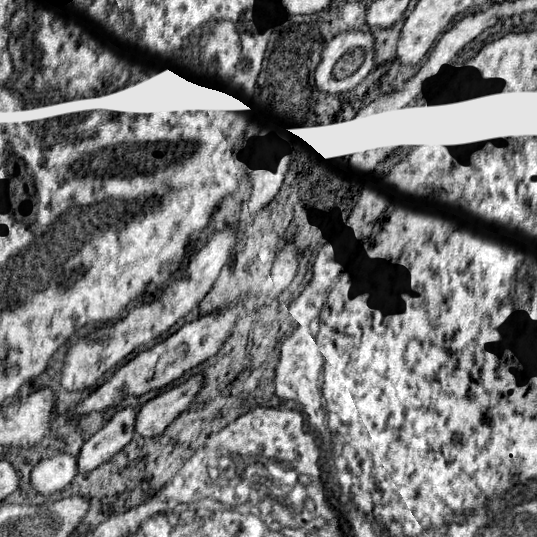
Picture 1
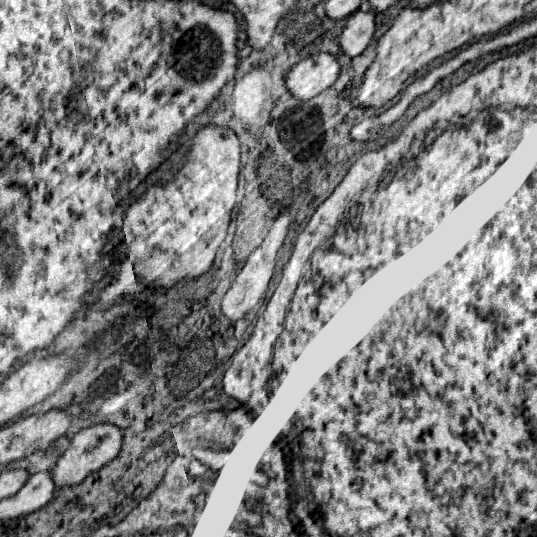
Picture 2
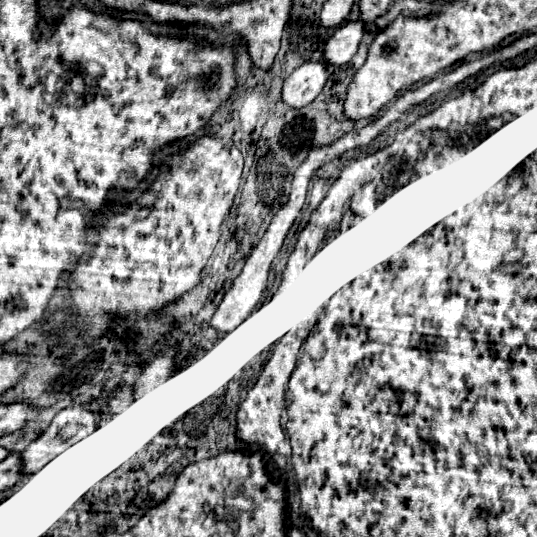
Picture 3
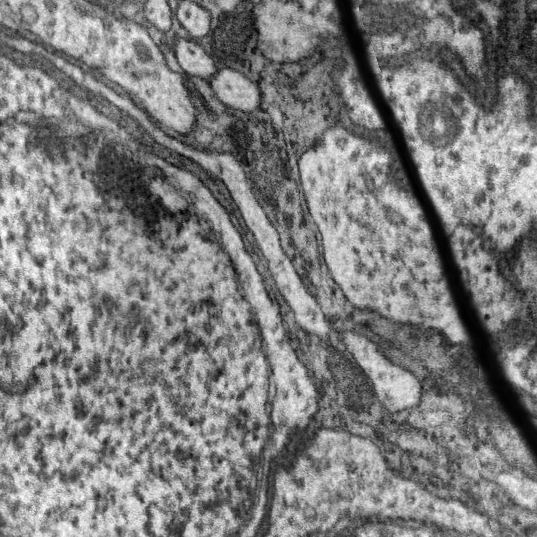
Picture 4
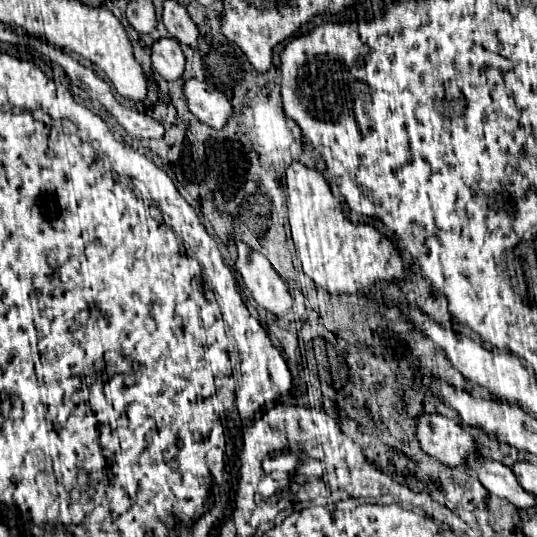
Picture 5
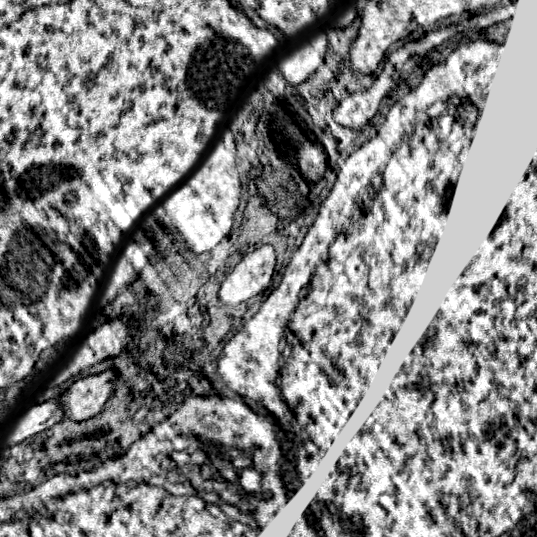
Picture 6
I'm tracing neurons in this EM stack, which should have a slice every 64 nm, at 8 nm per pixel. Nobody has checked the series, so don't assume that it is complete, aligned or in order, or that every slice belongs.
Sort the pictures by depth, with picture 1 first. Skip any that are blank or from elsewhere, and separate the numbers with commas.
1, 6, 5, 2, 3, 4

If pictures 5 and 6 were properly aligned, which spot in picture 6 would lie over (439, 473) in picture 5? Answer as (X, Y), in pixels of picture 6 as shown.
(71, 437)

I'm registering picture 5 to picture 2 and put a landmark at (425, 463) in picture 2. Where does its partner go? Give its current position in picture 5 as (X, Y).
(114, 452)

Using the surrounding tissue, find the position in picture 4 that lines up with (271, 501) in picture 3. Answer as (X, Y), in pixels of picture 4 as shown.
(280, 471)

